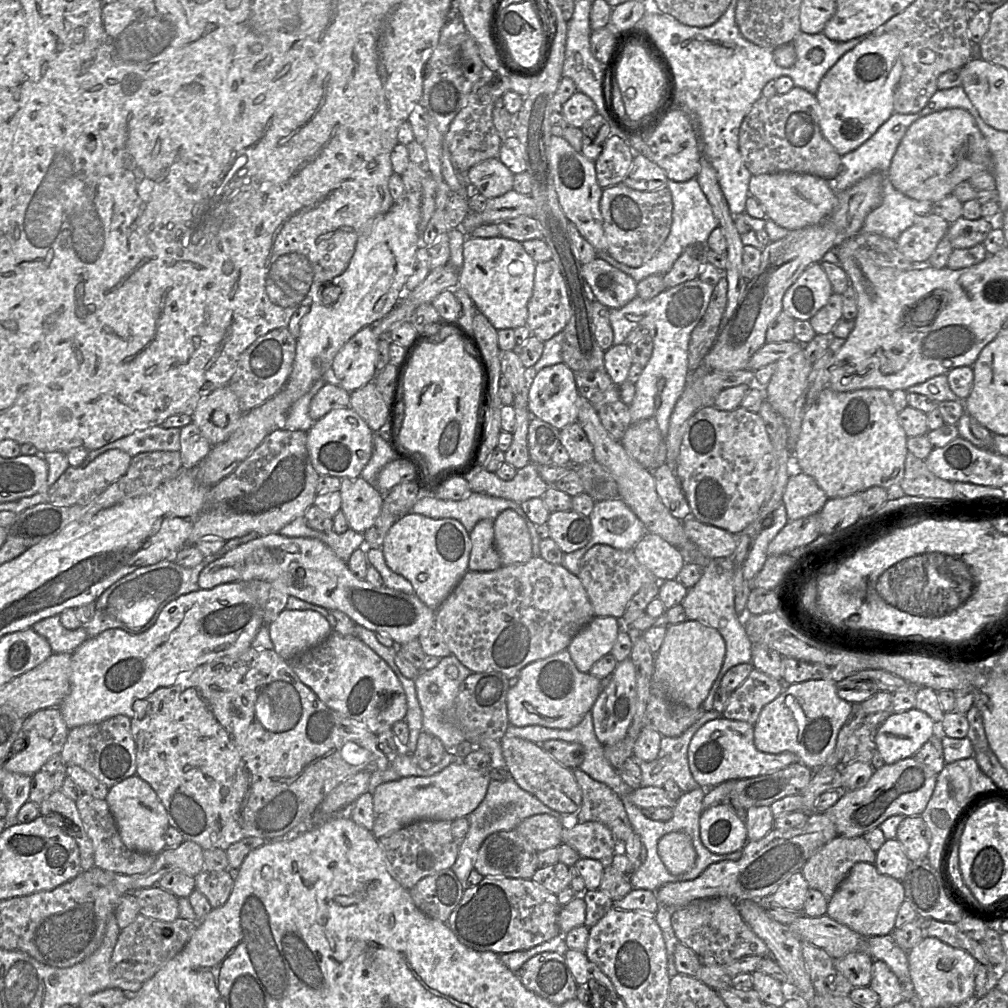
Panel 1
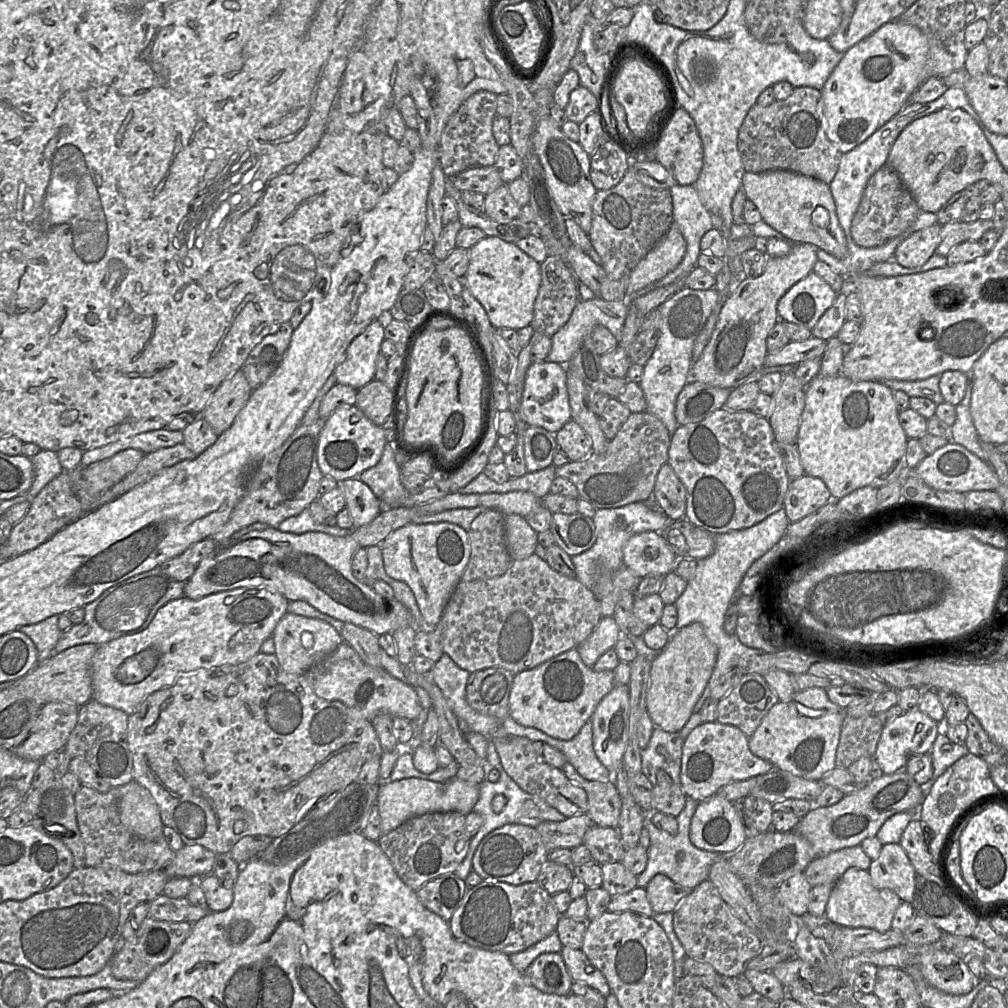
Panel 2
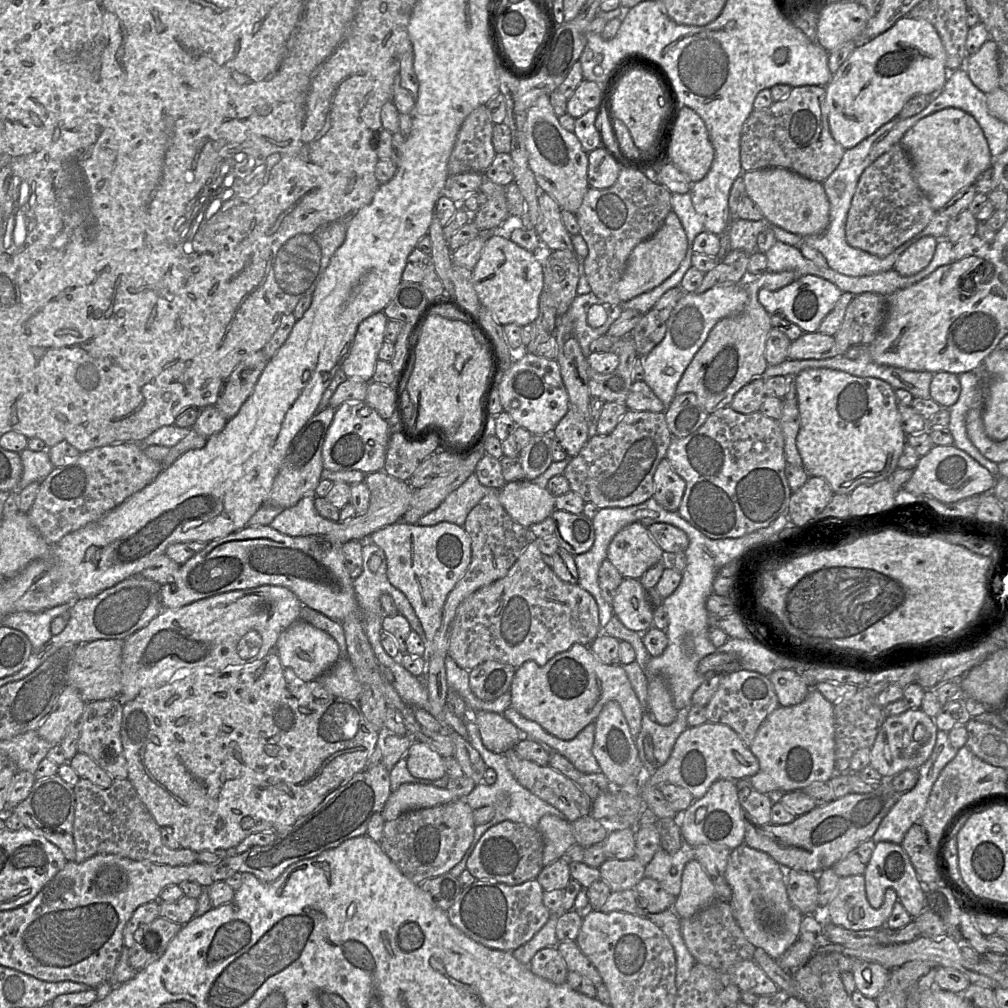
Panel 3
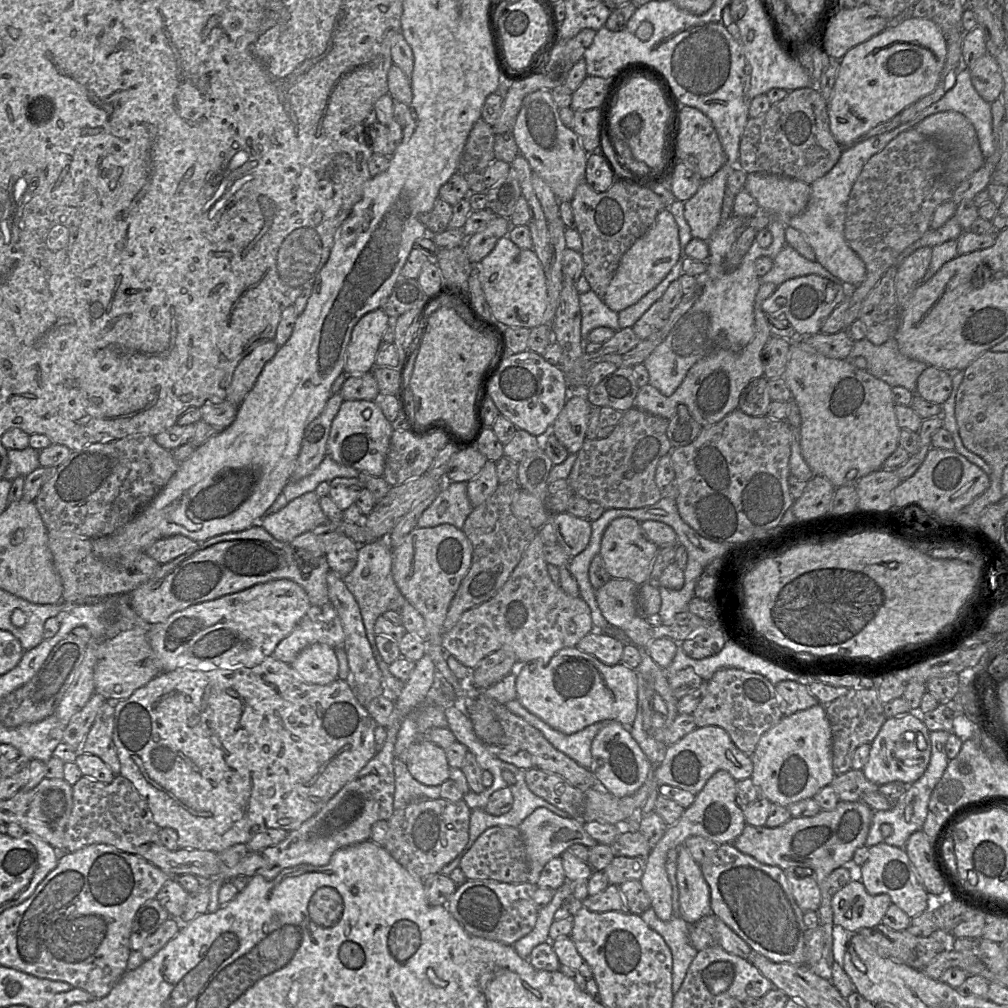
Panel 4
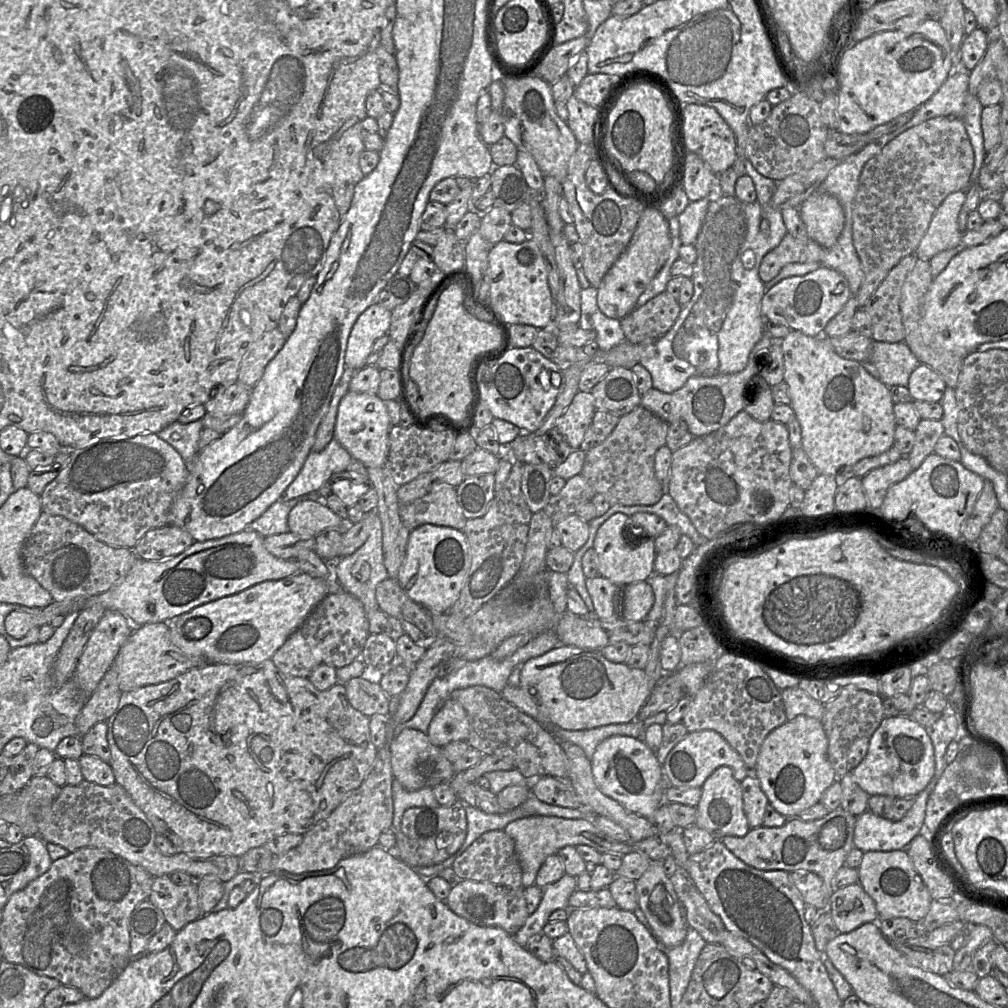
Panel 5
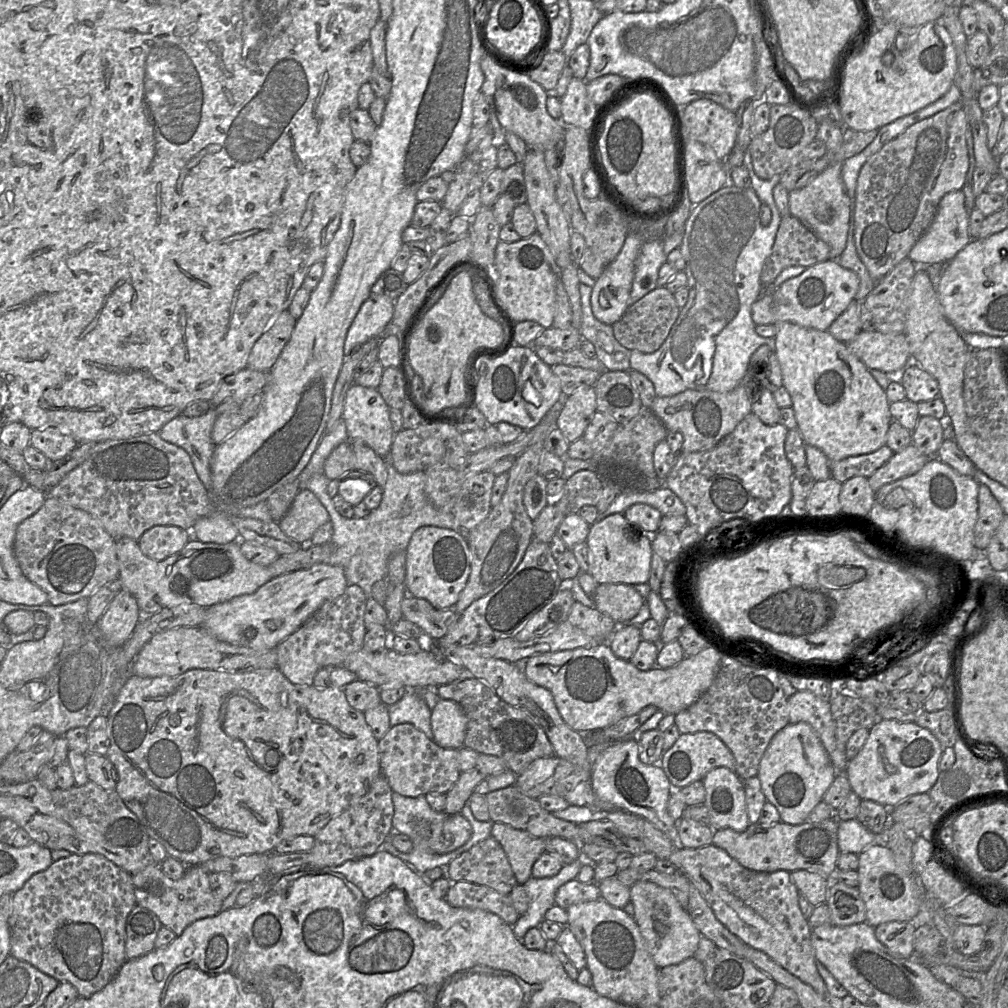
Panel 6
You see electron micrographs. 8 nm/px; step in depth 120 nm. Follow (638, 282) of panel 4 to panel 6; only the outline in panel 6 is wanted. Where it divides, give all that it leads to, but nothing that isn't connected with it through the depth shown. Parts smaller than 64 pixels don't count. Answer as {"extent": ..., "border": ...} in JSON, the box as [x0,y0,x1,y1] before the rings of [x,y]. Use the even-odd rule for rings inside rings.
{"extent":[591,233,642,325],"border":[[[628,233],[617,257],[596,279],[591,293],[591,308],[600,322],[613,325],[628,308],[636,259],[642,245],[639,235]]]}

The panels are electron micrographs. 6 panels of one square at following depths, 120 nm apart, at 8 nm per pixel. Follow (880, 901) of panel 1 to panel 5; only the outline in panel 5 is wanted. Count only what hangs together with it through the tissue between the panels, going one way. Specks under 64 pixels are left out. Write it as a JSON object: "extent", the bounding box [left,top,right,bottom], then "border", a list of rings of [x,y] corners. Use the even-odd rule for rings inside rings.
{"extent":[830,882,878,934],"border":[[[857,882],[836,889],[830,898],[830,913],[840,934],[849,933],[863,924],[878,923],[874,900]]]}

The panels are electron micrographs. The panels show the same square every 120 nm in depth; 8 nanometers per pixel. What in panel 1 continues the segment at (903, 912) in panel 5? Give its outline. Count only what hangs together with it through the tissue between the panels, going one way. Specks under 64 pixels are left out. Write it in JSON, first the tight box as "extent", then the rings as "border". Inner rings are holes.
{"extent":[875,838,909,882],"border":[[[895,838],[886,840],[876,852],[875,867],[879,873],[902,882],[909,860],[900,842]]]}

